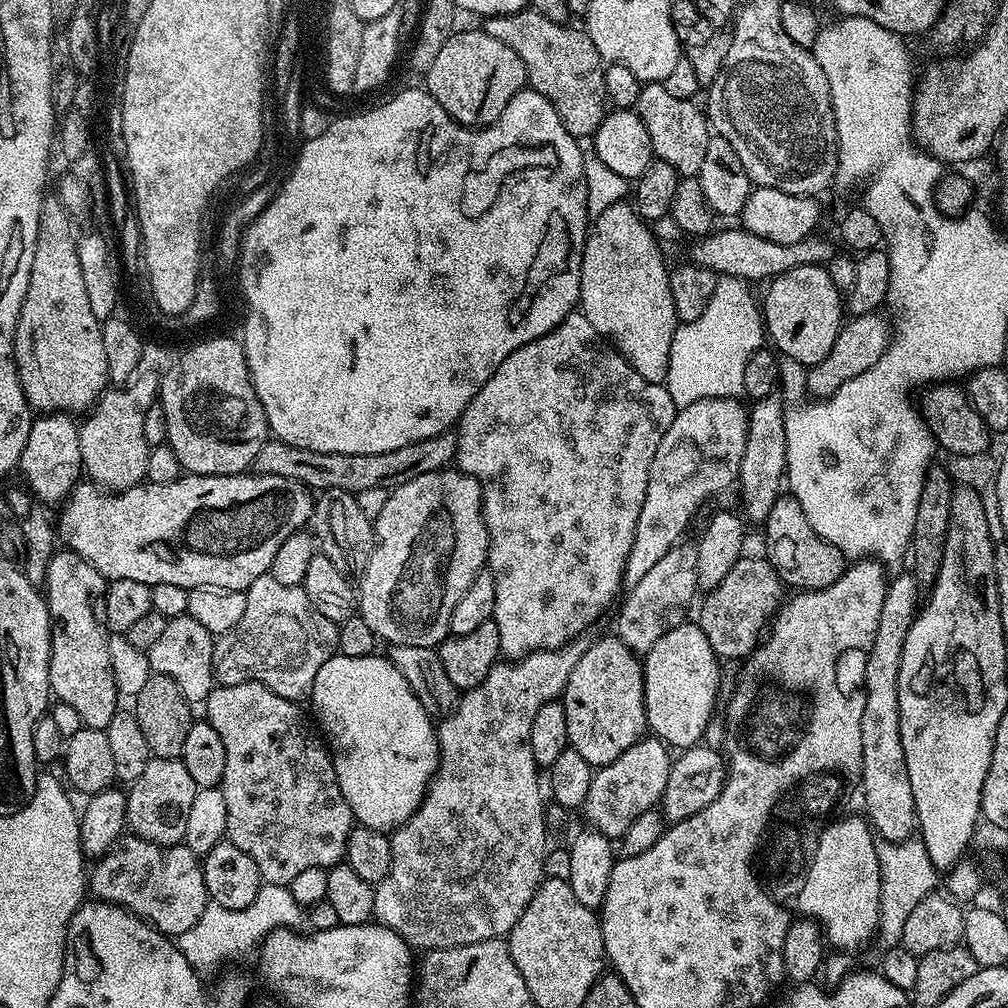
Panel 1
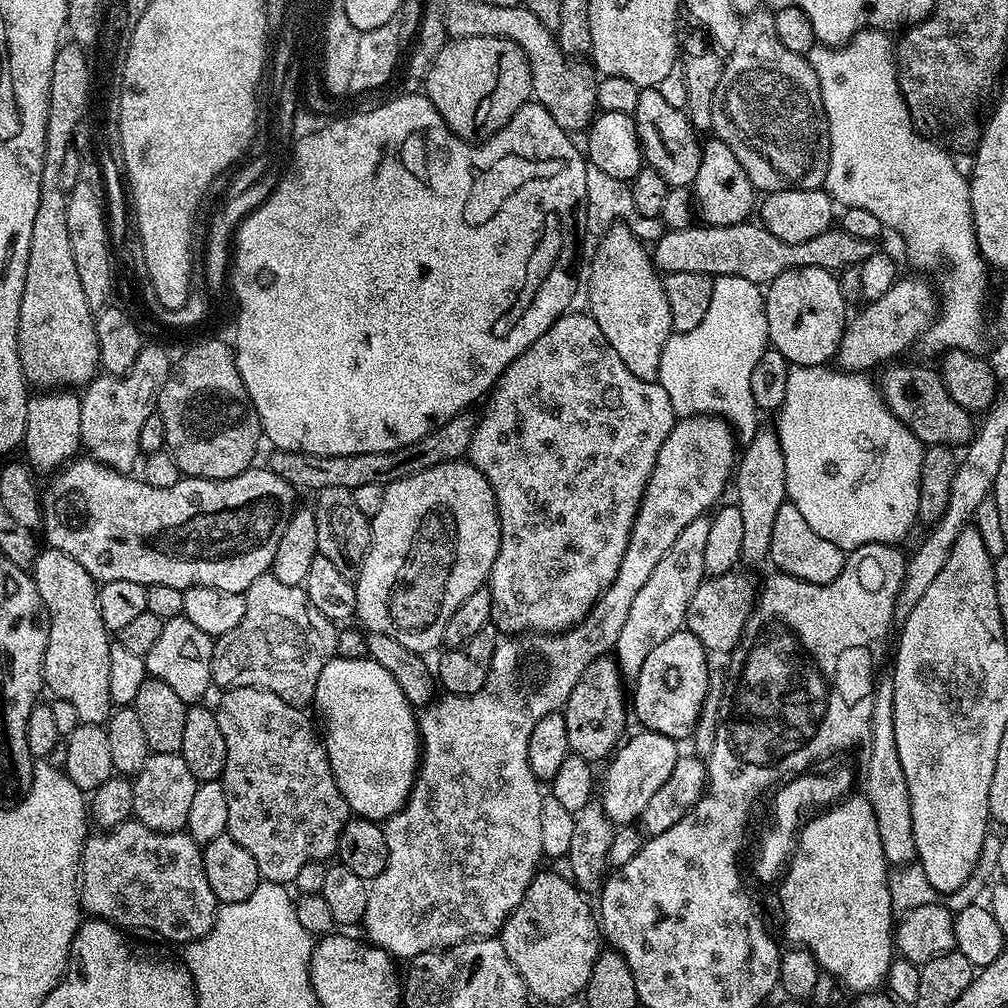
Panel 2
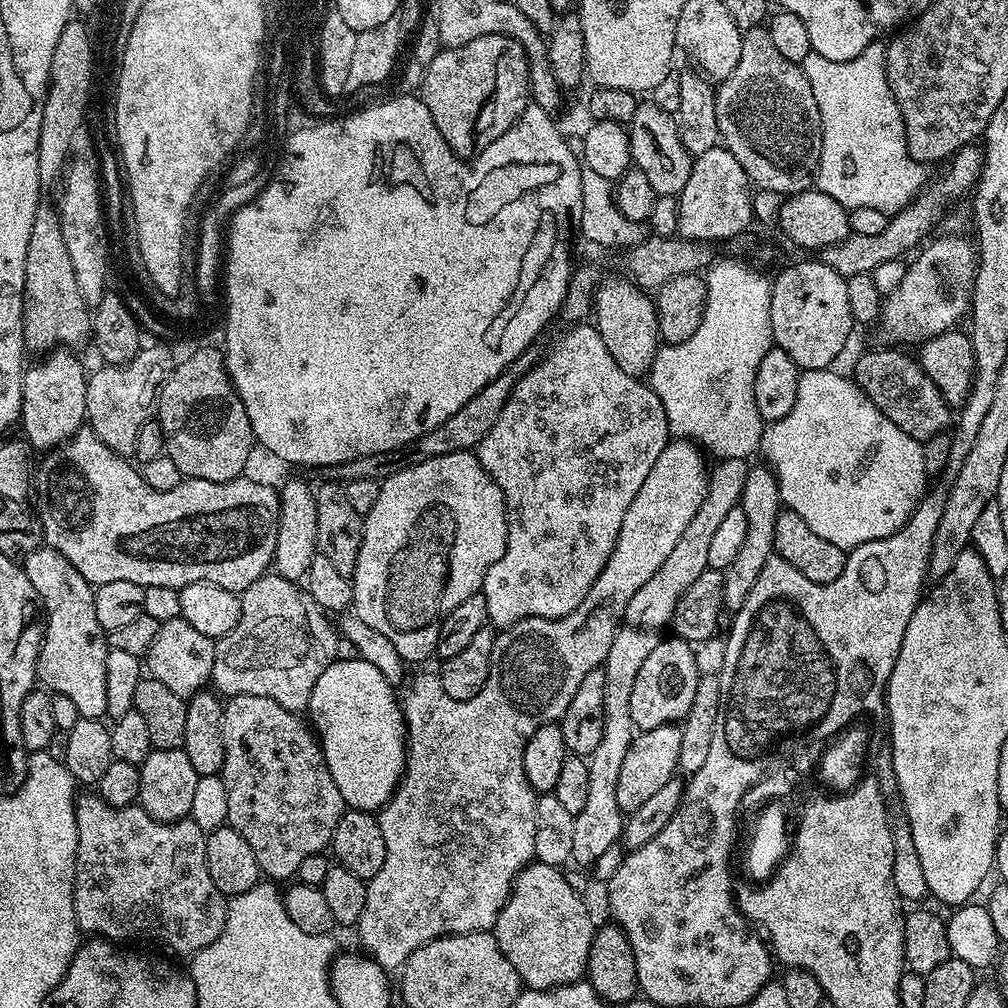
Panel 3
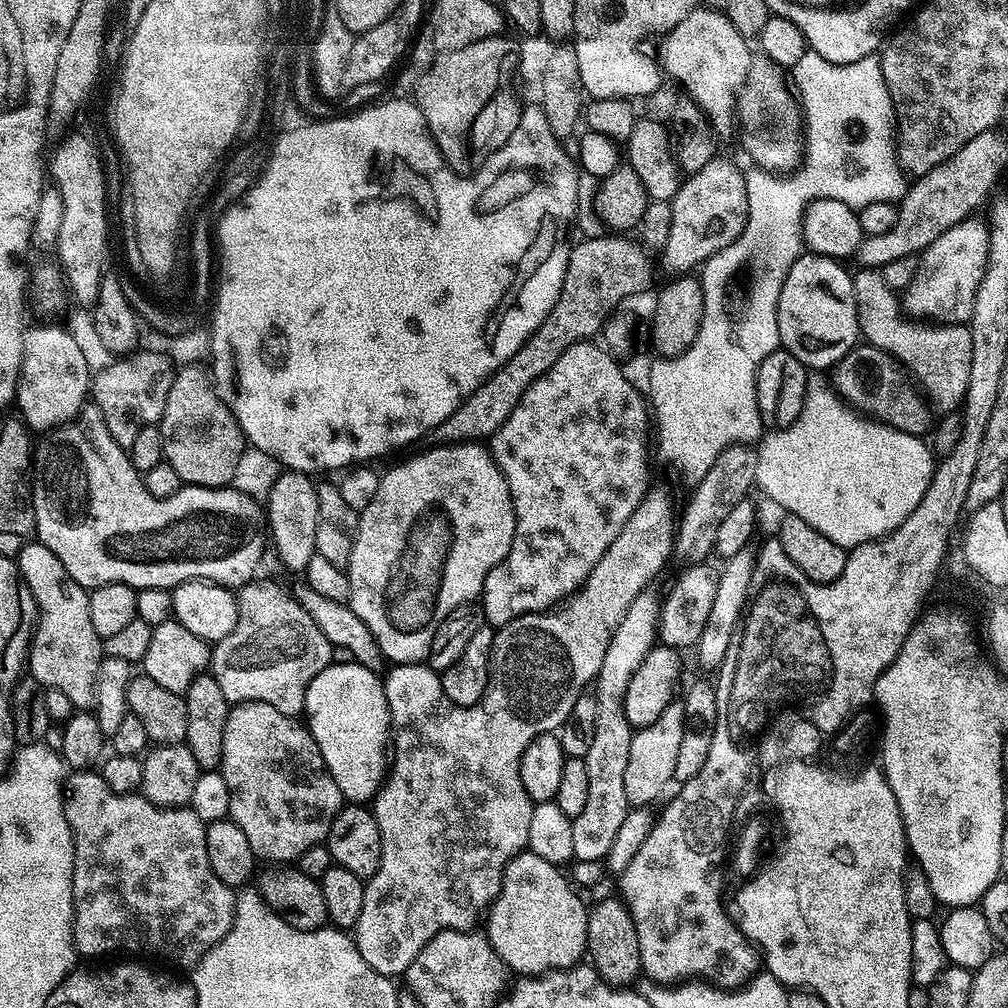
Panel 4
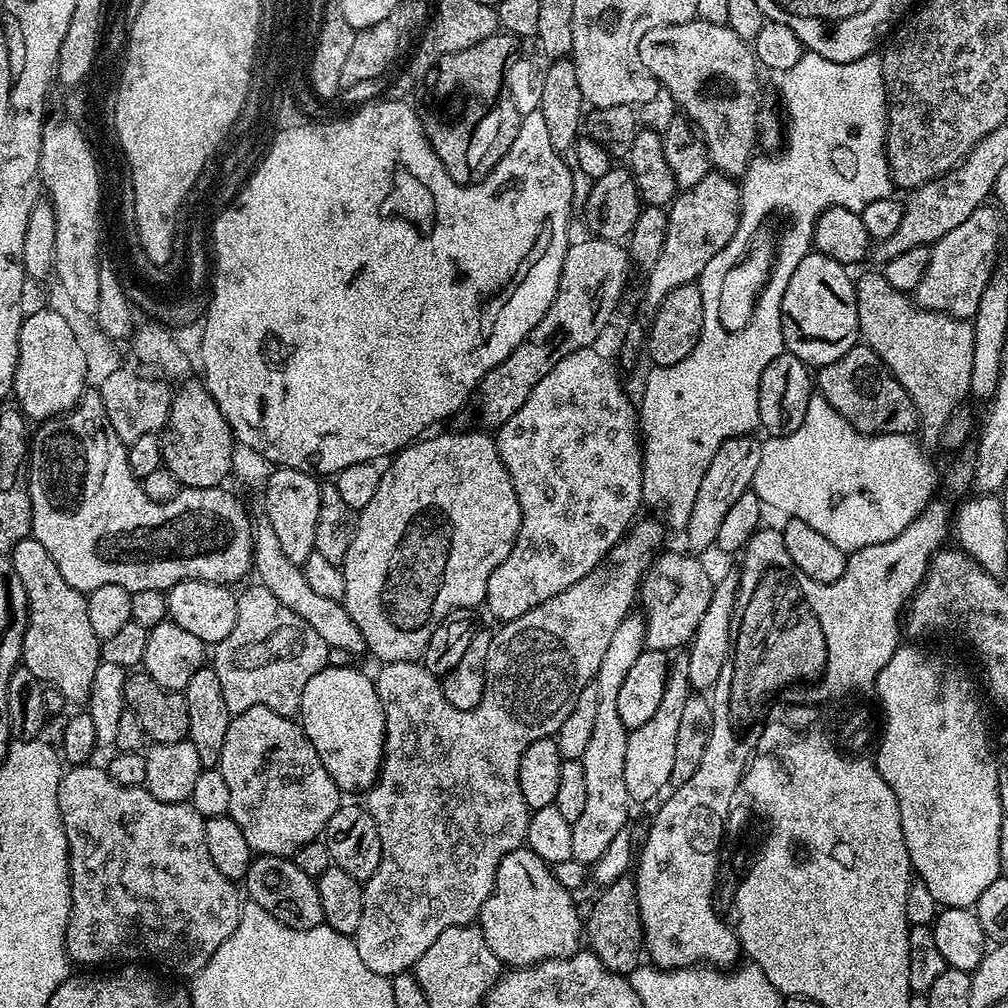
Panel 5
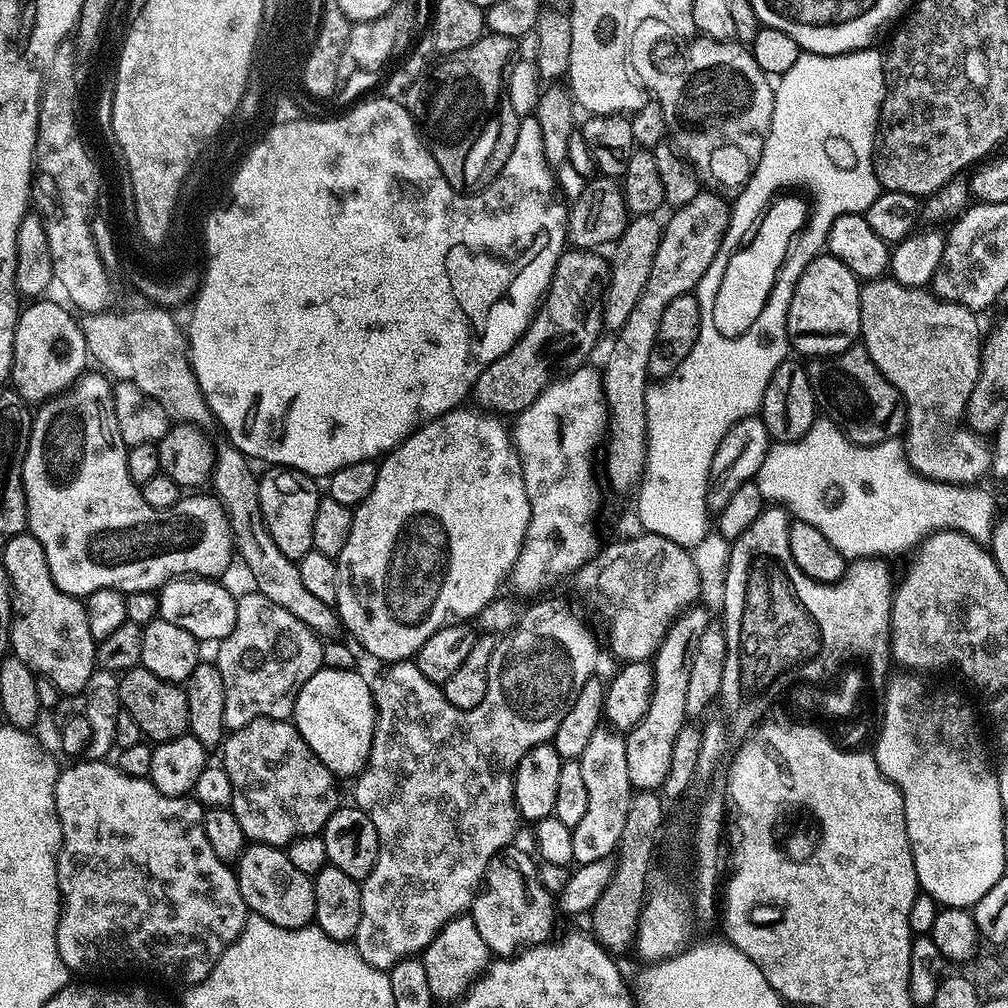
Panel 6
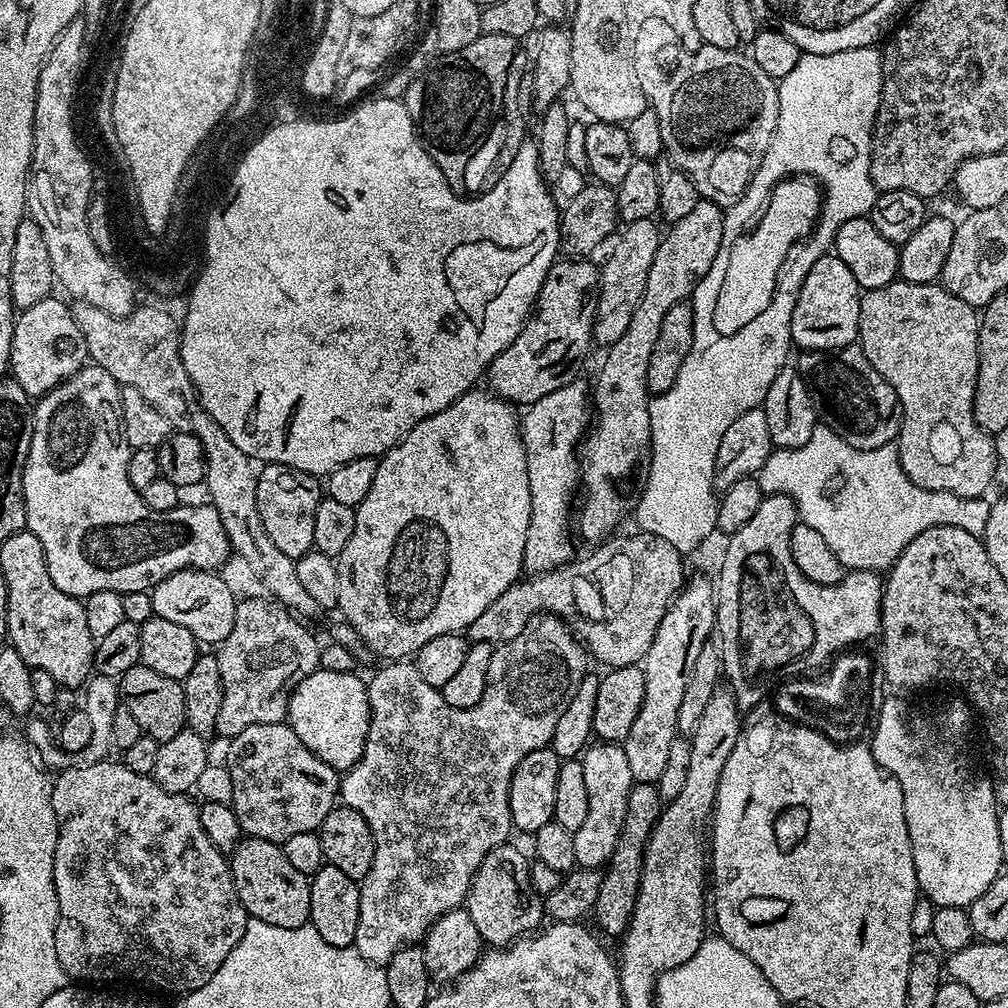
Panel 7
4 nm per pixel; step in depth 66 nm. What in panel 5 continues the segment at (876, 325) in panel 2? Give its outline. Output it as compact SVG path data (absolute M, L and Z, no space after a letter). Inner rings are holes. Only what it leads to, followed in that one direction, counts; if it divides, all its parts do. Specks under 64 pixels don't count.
M988 207L974 210L962 226L954 226L950 234L931 245L932 257L926 266L926 274L922 274L922 282L918 282L914 293L915 307L953 316L956 320L971 321L975 316L978 302L982 302L982 294L997 271L996 255L1000 252L1001 213L995 207Z

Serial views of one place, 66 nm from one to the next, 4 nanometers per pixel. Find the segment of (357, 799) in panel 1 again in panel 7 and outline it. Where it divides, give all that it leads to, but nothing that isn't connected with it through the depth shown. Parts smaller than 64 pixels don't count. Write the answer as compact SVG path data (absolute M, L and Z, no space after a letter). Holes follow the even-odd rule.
M318 670L302 681L288 698L286 723L292 728L293 737L340 774L362 758L370 726L368 686L358 677L356 672L334 674L330 670Z

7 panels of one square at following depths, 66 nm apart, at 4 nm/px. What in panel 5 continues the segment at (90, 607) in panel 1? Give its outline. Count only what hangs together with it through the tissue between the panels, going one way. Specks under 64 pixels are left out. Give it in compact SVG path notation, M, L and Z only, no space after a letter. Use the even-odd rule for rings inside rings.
M26 539L12 547L10 553L12 568L18 574L22 582L22 590L26 590L28 599L28 625L24 631L24 650L22 664L34 674L34 678L44 684L53 684L58 690L62 690L65 701L87 701L90 690L94 686L94 670L100 665L100 640L94 634L90 626L90 617L86 615L87 595L80 592L62 574L55 564L54 558L50 558L46 546L34 539Z

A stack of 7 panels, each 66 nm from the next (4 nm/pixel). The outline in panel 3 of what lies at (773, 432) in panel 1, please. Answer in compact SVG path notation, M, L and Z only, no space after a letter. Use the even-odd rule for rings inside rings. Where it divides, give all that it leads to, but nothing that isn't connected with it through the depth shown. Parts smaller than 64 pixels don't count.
M749 467L746 474L746 486L742 486L738 505L742 514L746 514L746 539L742 541L734 562L730 562L722 576L722 604L732 614L744 605L746 598L750 598L750 589L754 587L762 566L766 566L768 559L774 555L774 522L782 511L782 501L775 474L771 467L763 467Z

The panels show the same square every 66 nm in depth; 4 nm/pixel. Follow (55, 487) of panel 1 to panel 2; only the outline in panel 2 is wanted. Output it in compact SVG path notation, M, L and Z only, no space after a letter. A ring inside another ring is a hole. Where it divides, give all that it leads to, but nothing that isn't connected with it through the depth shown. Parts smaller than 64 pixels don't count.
M40 390L28 397L22 452L28 455L27 463L37 473L38 471L48 472L47 474L55 473L79 453L76 451L81 451L80 396L72 392L75 391Z

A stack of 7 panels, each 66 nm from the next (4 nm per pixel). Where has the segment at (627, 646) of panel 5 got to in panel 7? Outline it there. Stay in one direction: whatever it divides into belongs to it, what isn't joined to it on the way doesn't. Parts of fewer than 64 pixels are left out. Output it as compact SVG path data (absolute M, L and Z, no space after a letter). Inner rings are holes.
M592 742L582 753L582 771L586 777L586 791L590 806L582 826L571 833L574 858L581 868L603 869L618 846L618 833L622 830L622 818L626 818L626 798L630 798L633 786L630 765L626 763L623 747L616 742Z

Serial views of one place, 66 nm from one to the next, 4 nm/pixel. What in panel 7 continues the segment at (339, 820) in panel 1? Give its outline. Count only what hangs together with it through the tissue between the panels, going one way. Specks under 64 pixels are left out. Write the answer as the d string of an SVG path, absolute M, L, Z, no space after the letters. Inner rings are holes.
M288 723L246 726L242 734L231 737L227 744L226 767L230 782L234 782L231 805L238 814L240 830L245 837L282 842L293 834L315 832L322 826L326 814L337 807L341 777L335 768L326 766L326 762L322 762L322 758L318 758L305 744L294 742Z

